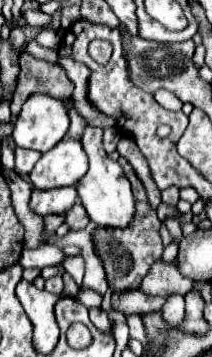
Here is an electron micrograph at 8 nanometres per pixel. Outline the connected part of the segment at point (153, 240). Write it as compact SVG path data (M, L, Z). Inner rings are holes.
M123 168L131 186L133 186L133 194L137 200L137 212L135 212L135 220L129 228L99 228L95 230L95 246L97 252L105 264L105 272L107 272L107 282L111 286L113 292L123 292L123 290L133 290L139 286L139 282L145 278L145 274L149 272L151 264L155 260L161 258L163 254L163 244L161 244L161 236L159 236L159 226L161 222L157 220L155 210L149 206L147 202L147 194L145 188L141 184L141 180L137 178L133 168Z

